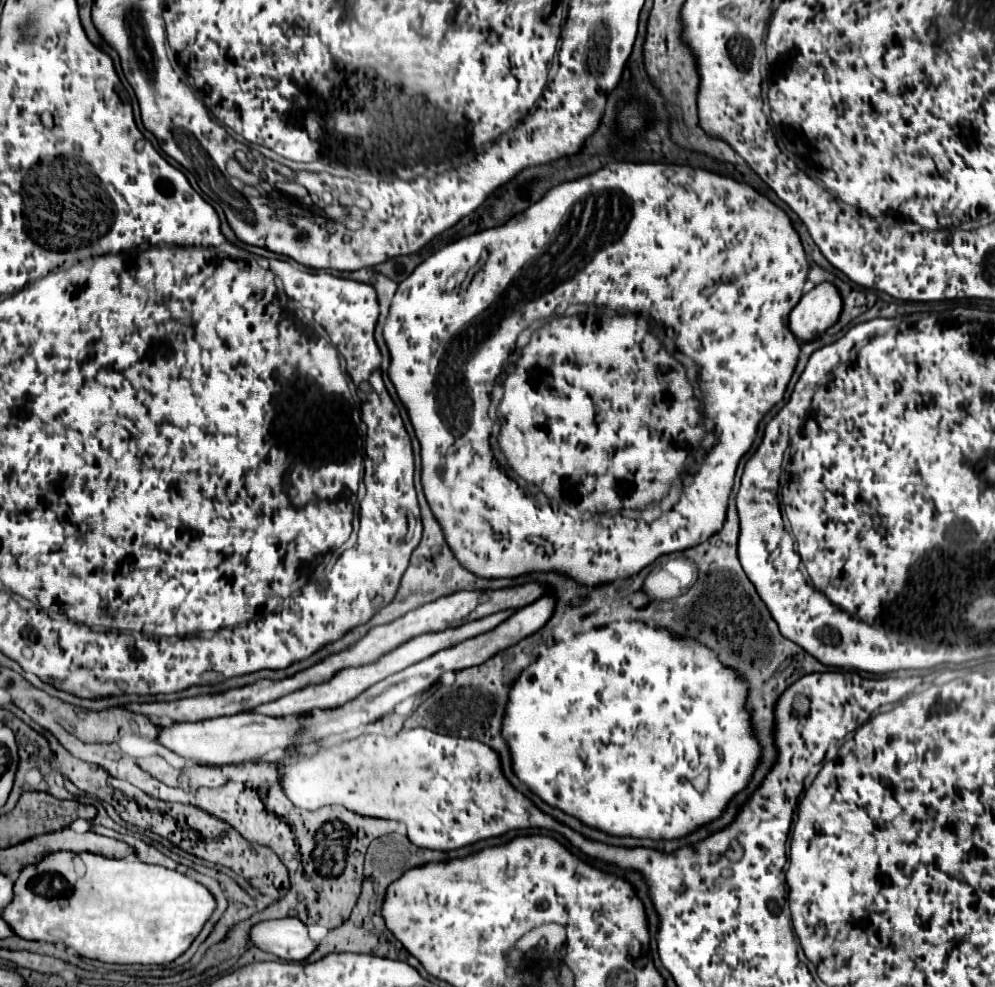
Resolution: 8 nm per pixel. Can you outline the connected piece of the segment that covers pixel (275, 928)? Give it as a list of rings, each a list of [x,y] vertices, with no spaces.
[[[274,919],[252,929],[252,943],[286,961],[306,961],[318,947],[300,919]]]

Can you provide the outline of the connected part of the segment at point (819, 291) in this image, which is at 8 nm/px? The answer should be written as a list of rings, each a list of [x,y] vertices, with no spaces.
[[[820,283],[810,293],[802,295],[790,311],[788,327],[798,341],[812,341],[838,321],[842,311],[840,293],[832,283]]]

